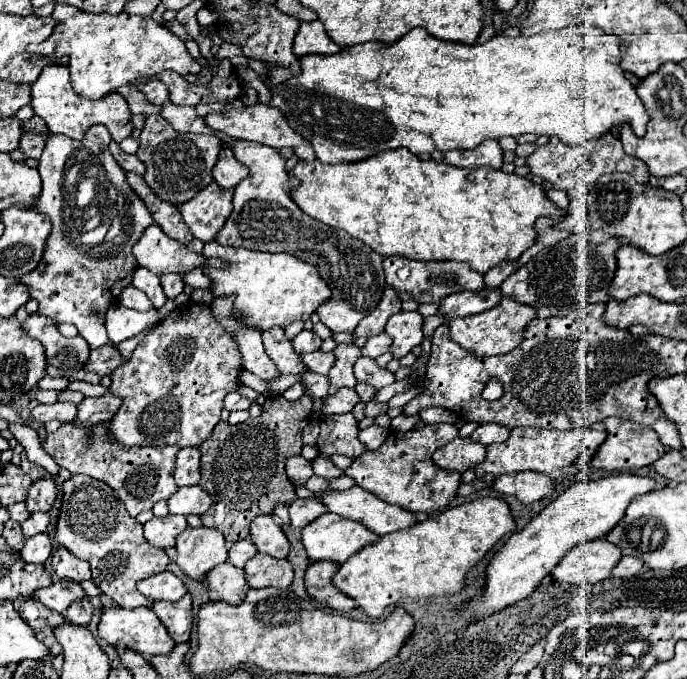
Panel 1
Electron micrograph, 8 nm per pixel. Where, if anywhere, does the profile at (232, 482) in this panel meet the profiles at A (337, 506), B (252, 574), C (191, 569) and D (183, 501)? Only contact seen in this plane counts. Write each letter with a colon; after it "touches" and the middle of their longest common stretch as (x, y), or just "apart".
A: apart
B: apart
C: touches (217, 530)
D: touches (209, 496)

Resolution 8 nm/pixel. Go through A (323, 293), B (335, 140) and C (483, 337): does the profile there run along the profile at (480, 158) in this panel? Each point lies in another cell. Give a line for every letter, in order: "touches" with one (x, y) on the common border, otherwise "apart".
A: apart
B: touches (472, 148)
C: apart

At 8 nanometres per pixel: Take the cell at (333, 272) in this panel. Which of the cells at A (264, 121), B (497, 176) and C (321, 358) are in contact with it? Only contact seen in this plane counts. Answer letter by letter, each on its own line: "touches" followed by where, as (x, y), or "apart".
A: touches (257, 142)
B: touches (327, 224)
C: apart

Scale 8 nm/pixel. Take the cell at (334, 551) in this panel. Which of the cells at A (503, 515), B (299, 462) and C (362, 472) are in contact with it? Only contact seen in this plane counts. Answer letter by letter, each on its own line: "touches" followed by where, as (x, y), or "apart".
A: touches (360, 550)
B: apart
C: apart

